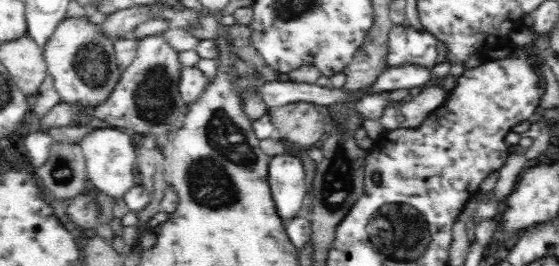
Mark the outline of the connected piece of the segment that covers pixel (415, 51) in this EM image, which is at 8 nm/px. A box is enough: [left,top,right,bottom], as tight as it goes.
[387,25,439,70]

